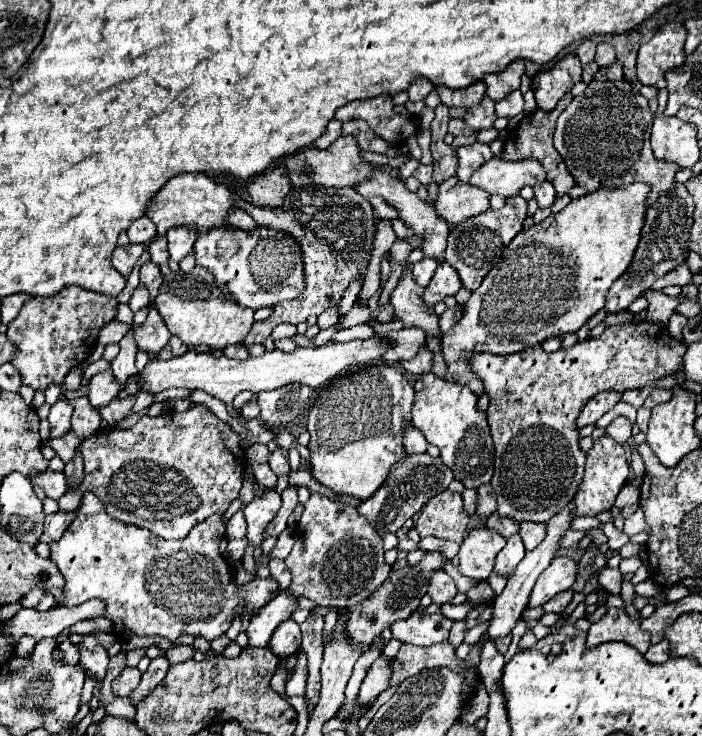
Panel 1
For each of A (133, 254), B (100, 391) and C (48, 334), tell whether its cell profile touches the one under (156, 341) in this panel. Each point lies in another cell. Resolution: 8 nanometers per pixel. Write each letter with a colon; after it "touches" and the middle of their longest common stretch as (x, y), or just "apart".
A: apart
B: apart
C: apart

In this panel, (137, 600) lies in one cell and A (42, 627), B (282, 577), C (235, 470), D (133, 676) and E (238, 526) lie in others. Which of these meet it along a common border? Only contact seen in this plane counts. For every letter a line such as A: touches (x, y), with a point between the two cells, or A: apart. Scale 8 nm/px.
A: touches (88, 600)
B: touches (276, 581)
C: touches (137, 525)
D: apart
E: touches (225, 528)

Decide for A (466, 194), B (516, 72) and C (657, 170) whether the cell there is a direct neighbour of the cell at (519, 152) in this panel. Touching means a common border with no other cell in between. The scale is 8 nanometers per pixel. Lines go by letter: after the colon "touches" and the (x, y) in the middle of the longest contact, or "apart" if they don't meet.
A: apart
B: apart
C: touches (556, 148)

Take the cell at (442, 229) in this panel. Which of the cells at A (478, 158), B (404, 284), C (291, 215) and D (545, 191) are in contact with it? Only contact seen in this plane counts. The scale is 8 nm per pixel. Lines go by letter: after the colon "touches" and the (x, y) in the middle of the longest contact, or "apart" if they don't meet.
A: apart
B: apart
C: touches (360, 193)
D: apart

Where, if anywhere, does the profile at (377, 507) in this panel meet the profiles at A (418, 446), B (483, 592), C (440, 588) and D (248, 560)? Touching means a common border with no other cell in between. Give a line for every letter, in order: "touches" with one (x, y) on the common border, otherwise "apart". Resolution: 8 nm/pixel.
A: touches (417, 453)
B: apart
C: apart
D: apart

